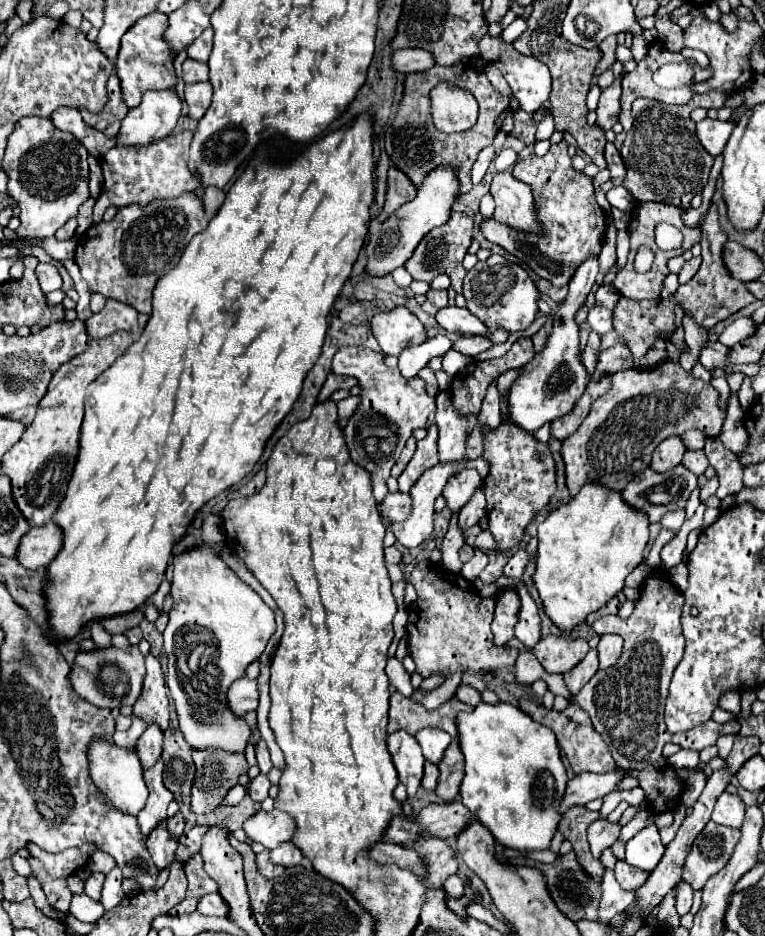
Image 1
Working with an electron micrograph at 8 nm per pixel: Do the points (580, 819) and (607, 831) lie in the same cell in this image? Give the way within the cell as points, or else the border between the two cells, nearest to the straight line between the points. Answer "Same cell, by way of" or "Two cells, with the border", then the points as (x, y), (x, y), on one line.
Two cells, with the border (599, 819), (595, 820), (595, 822), (593, 822), (588, 827), (587, 830), (591, 852), (593, 853), (593, 856), (595, 858), (599, 859)

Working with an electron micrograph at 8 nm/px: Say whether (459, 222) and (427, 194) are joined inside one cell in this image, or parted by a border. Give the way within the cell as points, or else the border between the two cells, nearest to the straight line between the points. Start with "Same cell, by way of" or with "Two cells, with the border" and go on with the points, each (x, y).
Two cells, with the border (404, 266), (405, 262), (413, 255), (419, 242), (431, 230), (446, 224), (451, 217), (452, 211)

